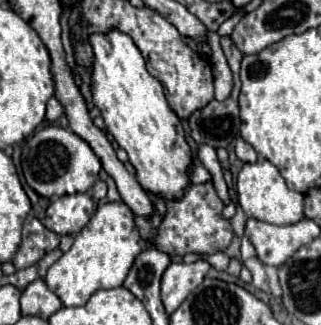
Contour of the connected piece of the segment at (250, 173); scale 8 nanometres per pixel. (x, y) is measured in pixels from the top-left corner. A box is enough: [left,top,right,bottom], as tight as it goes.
[236,159,304,225]

